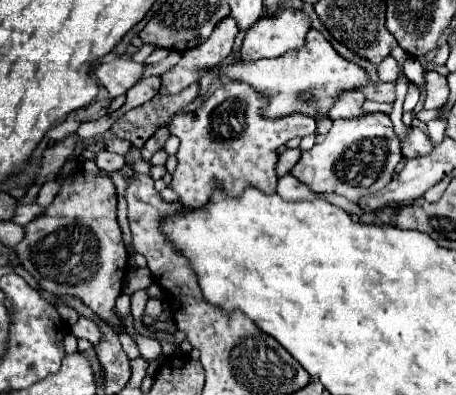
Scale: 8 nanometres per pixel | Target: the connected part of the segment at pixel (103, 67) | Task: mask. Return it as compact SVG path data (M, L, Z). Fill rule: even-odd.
M116 58L110 64L100 64L94 70L94 76L110 92L112 98L126 94L142 78L144 64L136 64L130 58Z

